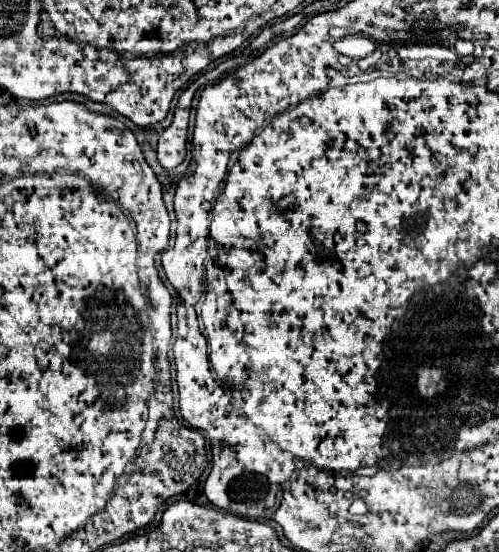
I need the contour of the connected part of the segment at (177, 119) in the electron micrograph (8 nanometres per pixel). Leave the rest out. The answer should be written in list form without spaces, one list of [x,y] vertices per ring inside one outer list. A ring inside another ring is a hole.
[[[203,74],[201,78],[197,78],[179,98],[177,102],[177,110],[173,116],[173,122],[169,128],[165,128],[165,132],[159,138],[159,146],[157,146],[157,158],[159,164],[165,170],[171,170],[175,166],[179,166],[185,158],[187,152],[187,126],[189,126],[189,112],[191,112],[191,100],[193,94],[199,90],[199,86],[203,86],[209,80],[207,74]]]

